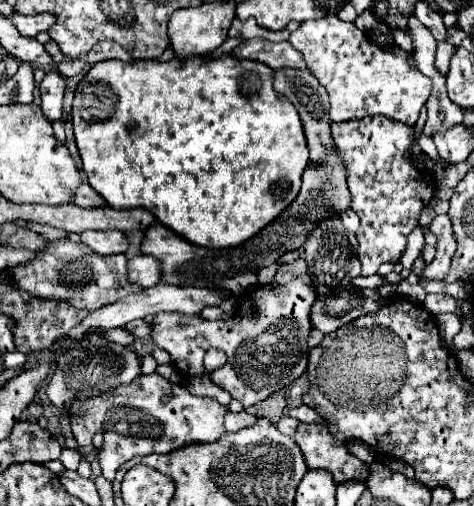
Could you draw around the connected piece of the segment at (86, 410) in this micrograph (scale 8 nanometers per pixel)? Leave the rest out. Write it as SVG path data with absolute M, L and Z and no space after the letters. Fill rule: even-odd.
M157 372L141 374L131 384L123 384L121 404L115 402L115 398L111 398L109 404L105 404L105 408L97 412L97 398L89 398L83 402L73 402L73 406L69 408L71 428L79 446L91 446L97 428L101 430L105 442L97 452L97 458L107 480L113 480L117 468L135 454L165 454L169 450L187 446L189 442L215 442L215 438L225 434L225 406L221 406L213 398L193 396L183 386L171 384ZM165 394L171 394L169 402L161 400Z

